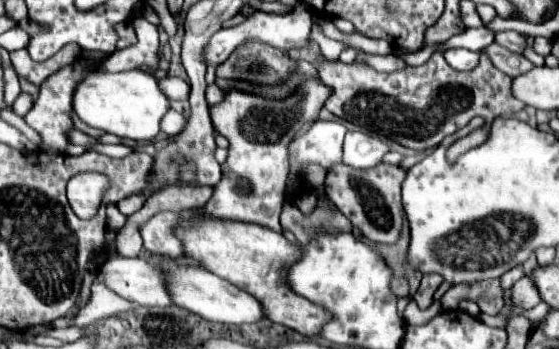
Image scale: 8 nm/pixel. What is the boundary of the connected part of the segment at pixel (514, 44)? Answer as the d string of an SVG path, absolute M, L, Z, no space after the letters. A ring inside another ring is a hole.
M501 31L495 35L495 41L513 53L523 53L527 49L527 37L517 31Z

